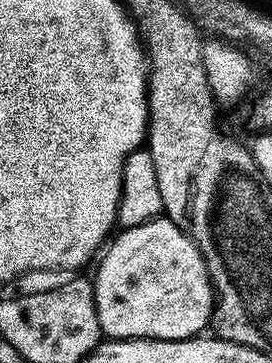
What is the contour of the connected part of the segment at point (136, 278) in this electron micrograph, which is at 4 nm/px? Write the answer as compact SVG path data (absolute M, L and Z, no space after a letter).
M153 218L142 226L121 230L100 258L92 284L106 339L164 338L180 342L182 338L198 337L204 331L201 329L210 325L215 291L205 257L170 218Z

